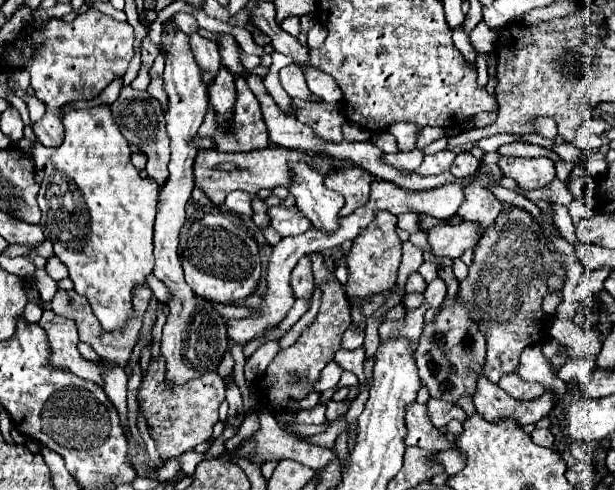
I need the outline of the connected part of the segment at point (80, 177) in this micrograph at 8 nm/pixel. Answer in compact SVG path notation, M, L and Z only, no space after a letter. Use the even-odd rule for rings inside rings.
M95 106L89 110L69 110L63 114L63 124L65 124L65 142L55 150L55 154L49 158L49 162L45 164L45 176L37 194L37 202L39 208L43 212L41 216L41 226L45 232L45 238L49 238L53 242L55 248L55 256L69 268L69 278L75 284L75 292L85 296L93 308L93 314L97 316L97 320L101 322L101 326L105 330L119 330L127 318L133 316L133 306L131 306L131 292L133 286L137 284L145 284L145 276L149 276L153 272L153 220L155 220L155 208L157 208L157 184L149 178L141 178L137 168L129 162L131 160L131 148L125 140L125 136L121 134L121 130L117 128L111 108L109 106Z

